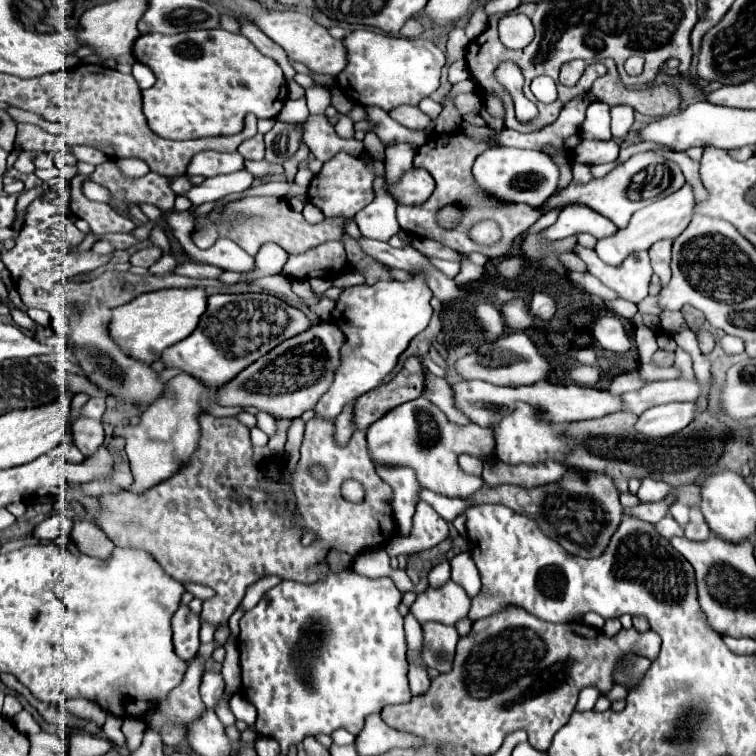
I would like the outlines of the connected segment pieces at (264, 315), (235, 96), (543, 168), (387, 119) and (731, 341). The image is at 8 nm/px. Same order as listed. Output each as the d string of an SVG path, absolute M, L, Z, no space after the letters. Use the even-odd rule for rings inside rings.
M268 293L242 295L210 295L208 309L202 315L196 331L180 343L168 347L162 359L168 367L178 367L184 373L196 375L206 387L216 389L234 379L250 363L272 351L282 341L308 331L312 321L296 307Z
M224 29L186 31L180 35L140 35L134 43L132 55L136 61L148 65L156 75L156 85L142 91L144 115L148 127L164 139L198 139L210 135L230 135L230 125L238 133L244 127L244 115L252 113L258 119L270 119L280 113L288 91L280 65L262 55L244 35L228 33Z
M514 147L488 149L474 161L472 173L474 179L498 199L528 203L534 207L542 205L558 187L558 171L556 165L552 165L550 155L528 149L514 149Z
M364 107L366 119L374 123L374 133L380 137L382 143L410 143L414 147L420 147L426 141L424 131L412 131L394 121L384 109L380 107Z
M726 335L724 339L722 339L722 349L726 351L726 353L742 353L744 351L744 341L742 339L738 339L738 337L730 337L730 335Z

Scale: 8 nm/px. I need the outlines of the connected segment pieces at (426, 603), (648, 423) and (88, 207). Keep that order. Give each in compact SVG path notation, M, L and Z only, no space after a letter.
M448 581L438 589L428 587L424 593L420 593L410 611L420 625L428 621L456 625L470 611L470 597L458 583Z
M666 403L644 411L636 423L636 429L644 435L672 435L684 429L696 415L696 403Z
M76 175L72 181L72 189L70 189L70 209L76 217L88 221L92 233L96 235L104 235L104 233L114 233L118 231L118 213L106 205L106 203L96 203L84 197L82 193L82 185L89 180L89 176Z

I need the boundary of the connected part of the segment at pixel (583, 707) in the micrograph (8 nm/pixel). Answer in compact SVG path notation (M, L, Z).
M586 687L584 691L580 691L580 697L578 697L578 705L576 705L576 711L590 711L594 707L594 703L598 701L600 697L600 689L598 687Z

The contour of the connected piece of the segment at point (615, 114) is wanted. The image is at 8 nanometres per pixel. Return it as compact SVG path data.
M626 105L612 107L612 135L616 143L624 143L632 123L634 123L632 107L626 107Z

